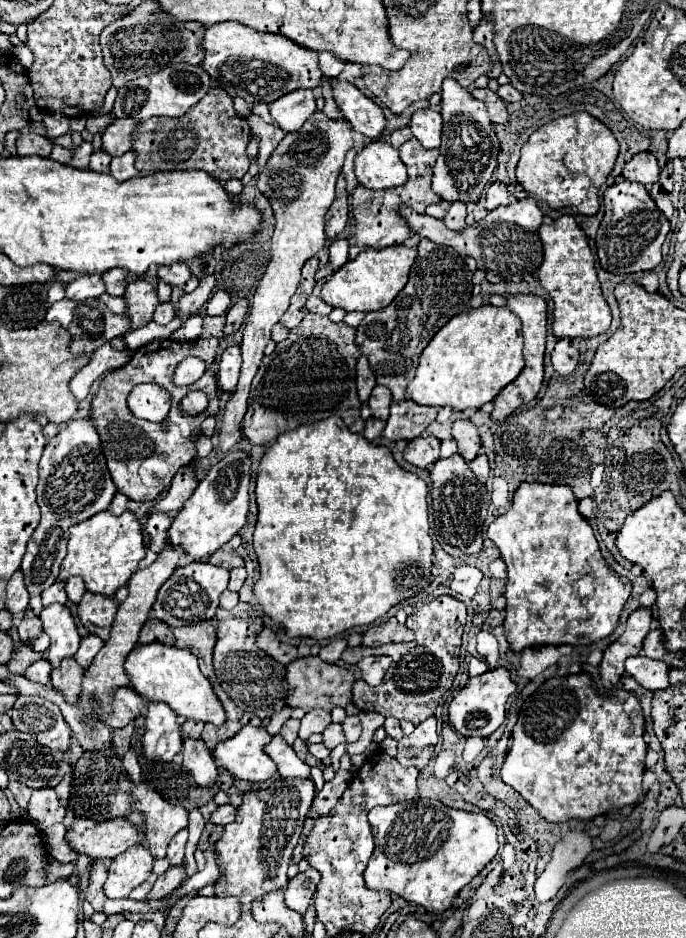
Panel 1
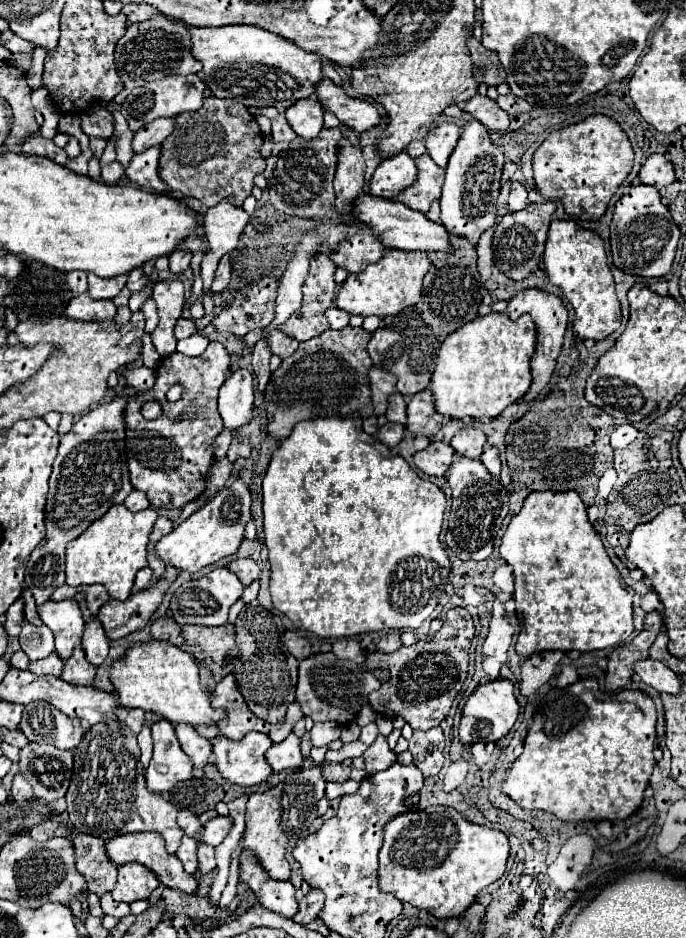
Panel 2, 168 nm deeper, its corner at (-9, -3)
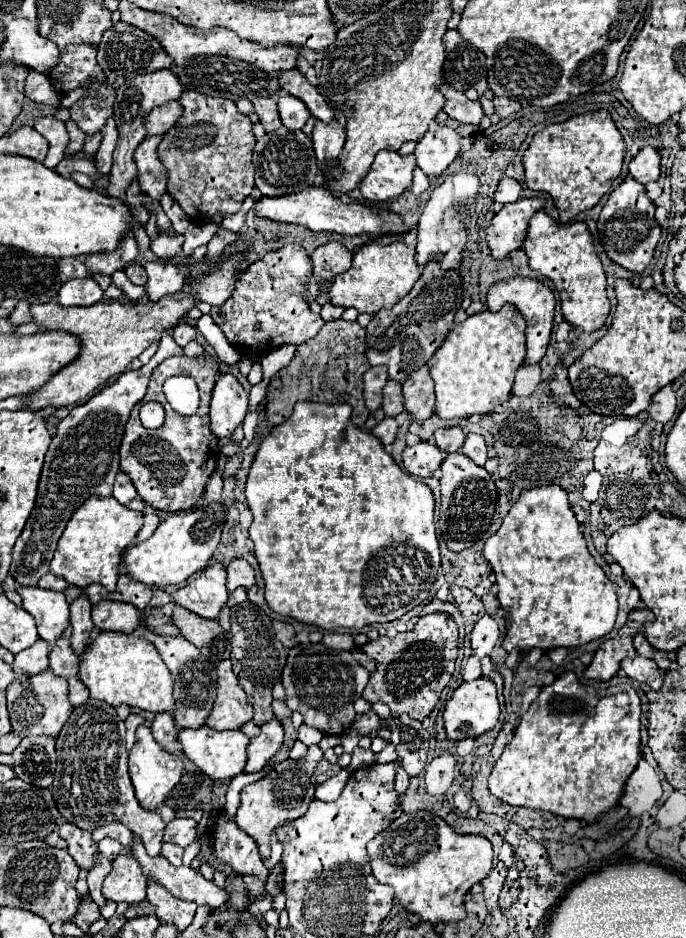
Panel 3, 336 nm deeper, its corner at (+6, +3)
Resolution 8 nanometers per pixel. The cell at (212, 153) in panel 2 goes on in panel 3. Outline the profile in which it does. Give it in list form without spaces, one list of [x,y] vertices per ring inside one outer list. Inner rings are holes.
[[[184,91],[178,99],[184,115],[172,131],[166,131],[158,147],[168,171],[168,193],[180,203],[192,221],[220,223],[226,213],[238,213],[242,201],[254,189],[252,121],[228,99]]]

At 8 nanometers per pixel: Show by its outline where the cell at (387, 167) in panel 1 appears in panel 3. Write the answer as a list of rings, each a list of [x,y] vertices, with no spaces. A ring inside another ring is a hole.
[[[380,151],[376,155],[370,171],[366,173],[366,179],[360,181],[360,191],[362,191],[364,199],[374,201],[374,203],[394,199],[412,185],[412,171],[414,169],[416,169],[414,155],[400,155],[398,151]]]

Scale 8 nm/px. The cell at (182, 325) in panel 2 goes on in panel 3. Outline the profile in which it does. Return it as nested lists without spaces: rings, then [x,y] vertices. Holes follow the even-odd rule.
[[[180,321],[178,327],[172,329],[172,335],[174,335],[174,341],[176,341],[180,347],[184,347],[188,341],[192,341],[192,339],[196,337],[196,329],[194,329],[190,323]]]

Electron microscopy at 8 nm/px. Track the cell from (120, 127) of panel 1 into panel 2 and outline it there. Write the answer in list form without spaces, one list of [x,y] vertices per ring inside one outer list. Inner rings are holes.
[[[161,117],[147,123],[147,127],[139,129],[139,133],[135,133],[133,137],[135,153],[143,153],[149,147],[161,145],[173,133],[173,129],[175,129],[175,117]]]

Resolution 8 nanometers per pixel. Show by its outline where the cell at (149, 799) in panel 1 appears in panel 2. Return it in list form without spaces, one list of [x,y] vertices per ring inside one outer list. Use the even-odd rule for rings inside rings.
[[[111,721],[111,723],[99,723],[93,725],[81,739],[81,743],[75,749],[75,767],[73,767],[73,777],[71,785],[67,789],[67,815],[69,821],[73,823],[73,829],[77,833],[87,833],[103,839],[113,839],[117,835],[127,835],[127,833],[137,833],[137,831],[155,831],[165,839],[167,851],[175,853],[179,847],[179,841],[183,837],[183,831],[177,825],[177,813],[179,809],[165,801],[161,795],[151,795],[145,787],[145,769],[139,761],[139,747],[137,747],[137,737],[131,729],[127,729],[125,723],[121,721]]]

